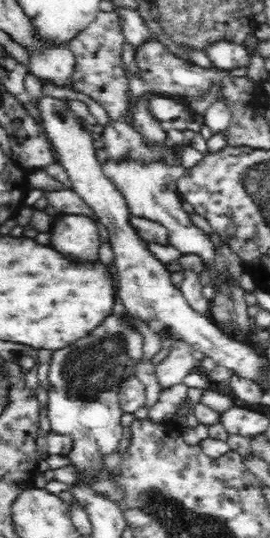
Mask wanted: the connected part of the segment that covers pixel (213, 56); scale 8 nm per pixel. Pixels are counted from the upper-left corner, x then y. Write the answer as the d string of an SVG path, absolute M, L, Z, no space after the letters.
M227 41L217 42L217 44L209 46L206 54L219 70L225 72L238 68L249 68L253 57L245 45Z

